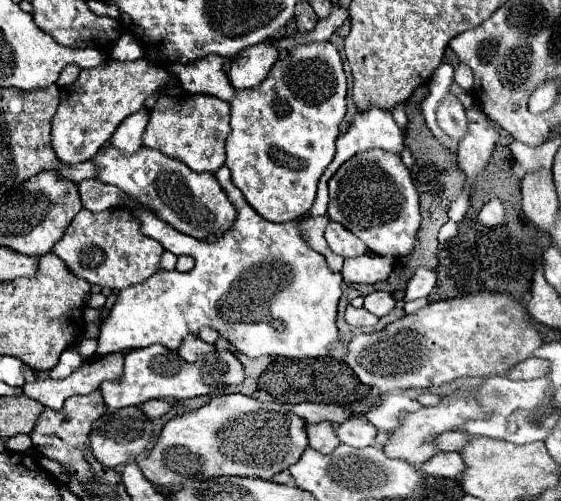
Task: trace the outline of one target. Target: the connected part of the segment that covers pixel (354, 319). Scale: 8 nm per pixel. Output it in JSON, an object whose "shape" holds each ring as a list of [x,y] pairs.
{"shape":[[[347,307],[345,311],[345,321],[357,329],[371,329],[377,325],[377,317],[371,315],[367,309],[355,309],[355,307]]]}

